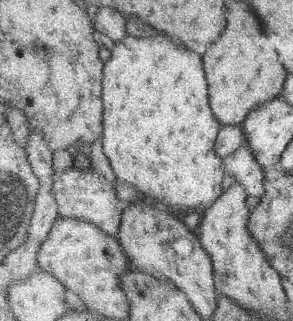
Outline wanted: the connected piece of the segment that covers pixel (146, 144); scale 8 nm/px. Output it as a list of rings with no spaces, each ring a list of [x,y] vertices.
[[[154,35],[154,37],[124,37],[124,41],[120,41],[118,45],[113,46],[111,56],[105,62],[105,69],[103,72],[103,101],[105,104],[105,127],[103,132],[102,143],[103,153],[106,157],[110,157],[112,161],[111,167],[114,167],[114,173],[116,173],[117,181],[134,183],[142,193],[146,193],[148,197],[156,199],[162,199],[162,202],[168,207],[175,207],[176,213],[182,209],[182,211],[194,211],[202,212],[205,208],[210,208],[211,205],[222,196],[224,189],[222,189],[222,183],[224,183],[224,175],[227,174],[224,160],[218,157],[216,154],[217,138],[221,133],[221,121],[218,121],[217,115],[214,115],[214,111],[211,108],[211,102],[208,97],[208,79],[206,79],[206,71],[204,71],[204,63],[202,63],[202,57],[192,49],[188,47],[186,43],[182,41],[176,41],[168,35]]]

